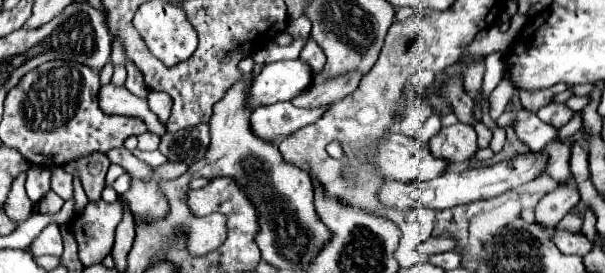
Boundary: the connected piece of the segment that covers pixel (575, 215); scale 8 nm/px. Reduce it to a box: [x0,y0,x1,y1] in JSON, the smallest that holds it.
[560,204,583,232]

